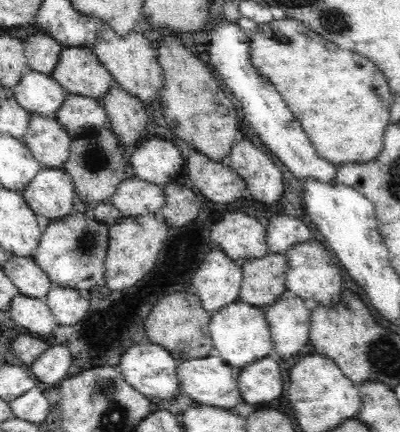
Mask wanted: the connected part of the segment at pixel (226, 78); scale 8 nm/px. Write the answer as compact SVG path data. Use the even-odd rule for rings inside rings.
M223 19L211 31L211 45L208 45L208 53L211 53L209 55L211 63L215 65L223 83L241 101L244 120L249 123L249 127L261 139L266 149L271 151L299 181L319 179L321 183L335 183L338 166L319 157L306 131L302 128L301 122L295 119L283 96L265 76L259 75L257 69L253 67L250 38L243 33L243 30L235 25L235 21L229 23Z

